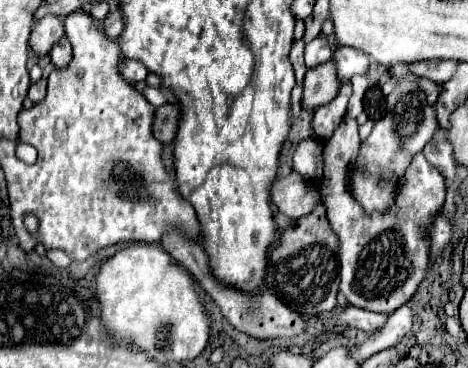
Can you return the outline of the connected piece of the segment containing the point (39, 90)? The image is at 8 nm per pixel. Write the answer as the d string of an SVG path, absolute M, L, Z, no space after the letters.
M40 78L38 82L34 82L34 84L30 86L28 98L36 104L36 102L40 102L44 96L46 96L46 78Z

